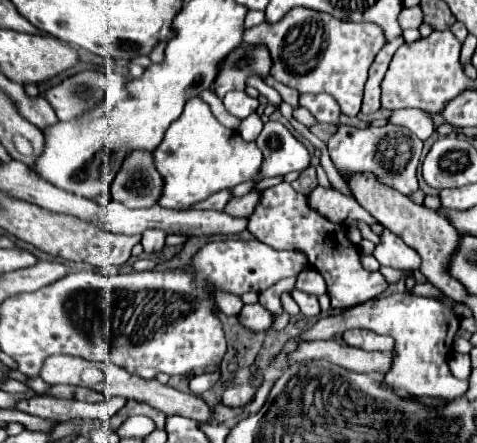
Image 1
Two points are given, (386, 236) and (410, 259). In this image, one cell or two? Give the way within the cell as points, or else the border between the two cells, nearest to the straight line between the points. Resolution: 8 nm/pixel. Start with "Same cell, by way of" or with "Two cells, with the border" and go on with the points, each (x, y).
Same cell, by way of (405, 257)

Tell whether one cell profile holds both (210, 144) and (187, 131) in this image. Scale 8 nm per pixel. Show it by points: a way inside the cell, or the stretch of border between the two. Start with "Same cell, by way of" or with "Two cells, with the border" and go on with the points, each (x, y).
Same cell, by way of (197, 137)

